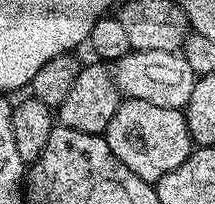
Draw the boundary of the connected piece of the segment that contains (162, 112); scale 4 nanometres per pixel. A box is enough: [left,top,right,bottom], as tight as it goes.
[103,98,194,182]

